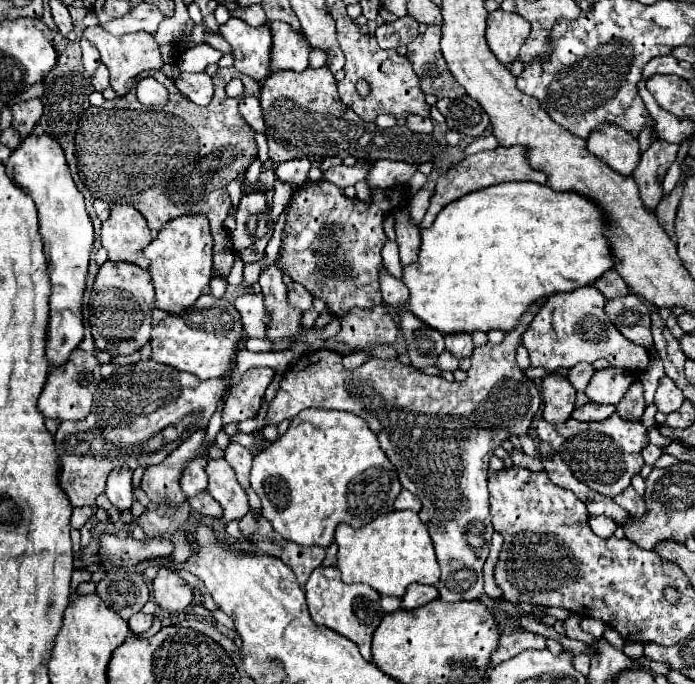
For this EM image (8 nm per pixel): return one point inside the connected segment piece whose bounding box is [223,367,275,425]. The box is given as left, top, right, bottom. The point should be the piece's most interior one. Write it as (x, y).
(244, 399)

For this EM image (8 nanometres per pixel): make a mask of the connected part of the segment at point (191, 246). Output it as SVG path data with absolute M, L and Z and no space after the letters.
M185 215L167 221L143 255L151 261L149 273L155 285L155 305L167 313L181 313L203 295L213 277L213 239L205 215Z

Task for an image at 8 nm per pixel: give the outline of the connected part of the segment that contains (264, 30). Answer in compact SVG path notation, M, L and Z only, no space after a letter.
M231 17L219 27L221 37L231 45L231 55L235 59L235 69L247 73L255 81L269 75L271 59L271 31L267 25L251 27L241 19Z

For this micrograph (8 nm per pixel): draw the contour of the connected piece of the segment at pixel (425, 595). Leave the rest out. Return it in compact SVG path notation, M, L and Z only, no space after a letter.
M413 583L407 587L407 593L405 597L401 599L401 607L403 609L413 609L413 607L421 607L429 601L435 601L439 599L439 593L435 587L429 587L429 585L419 585L419 583Z

